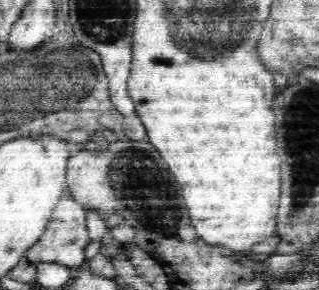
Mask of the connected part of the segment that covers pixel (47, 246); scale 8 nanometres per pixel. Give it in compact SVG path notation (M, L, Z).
M62 197L52 216L50 223L46 225L45 231L38 239L38 242L26 252L26 258L32 262L35 266L38 263L58 263L67 267L76 266L80 269L86 265L86 246L90 244L90 237L88 237L88 231L86 228L86 214L88 208L76 202L71 197Z

